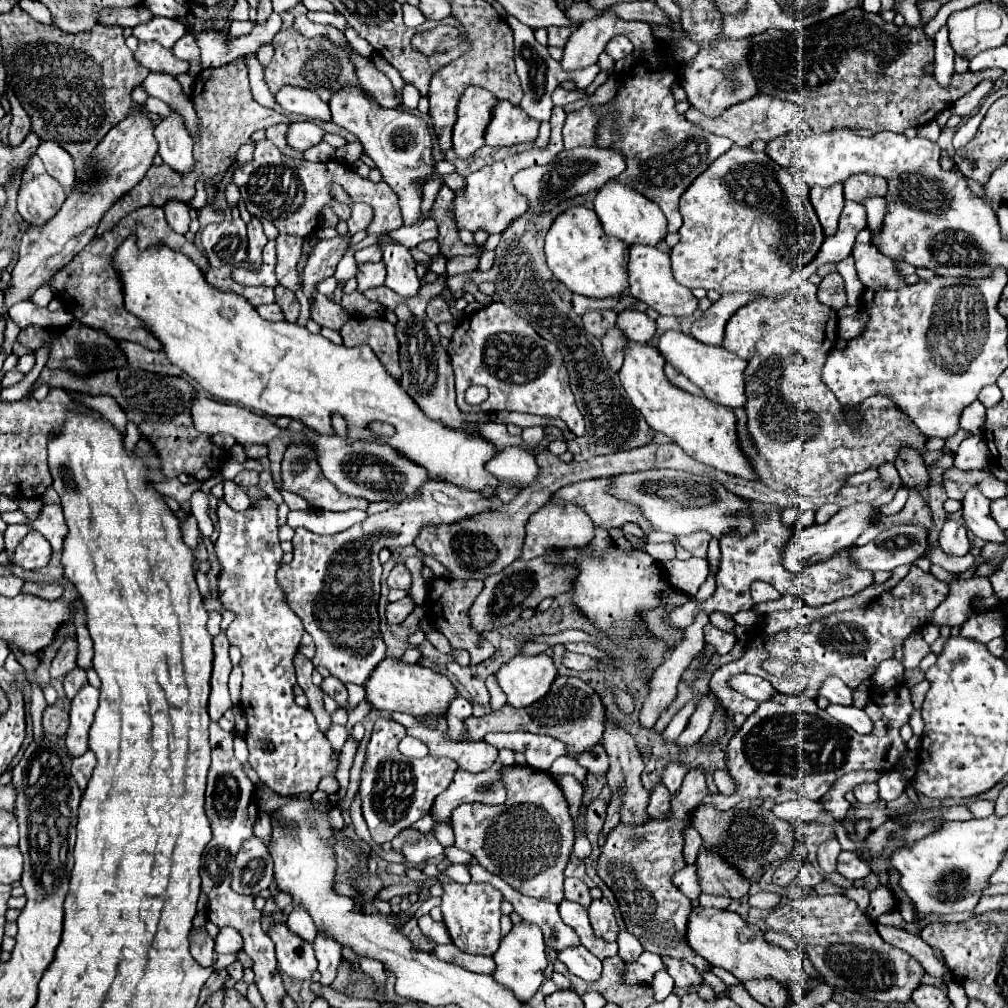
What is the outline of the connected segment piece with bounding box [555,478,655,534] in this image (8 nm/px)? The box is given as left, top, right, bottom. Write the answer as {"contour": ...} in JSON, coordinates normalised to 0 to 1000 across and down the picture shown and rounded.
{"contour":[[[592,474],[592,476],[576,476],[570,480],[564,480],[557,486],[551,488],[551,494],[555,496],[564,496],[576,502],[584,514],[588,516],[590,522],[596,524],[614,524],[620,518],[630,518],[640,530],[648,528],[650,524],[644,520],[642,514],[638,514],[636,504],[622,498],[614,496],[606,490],[606,476],[602,474]]]}

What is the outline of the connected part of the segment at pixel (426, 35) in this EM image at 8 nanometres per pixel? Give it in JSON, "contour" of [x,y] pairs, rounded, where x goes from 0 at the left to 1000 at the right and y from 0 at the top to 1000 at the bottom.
{"contour":[[[434,26],[432,30],[414,34],[410,38],[410,46],[424,56],[430,52],[449,49],[453,44],[455,44],[455,30],[449,26]]]}

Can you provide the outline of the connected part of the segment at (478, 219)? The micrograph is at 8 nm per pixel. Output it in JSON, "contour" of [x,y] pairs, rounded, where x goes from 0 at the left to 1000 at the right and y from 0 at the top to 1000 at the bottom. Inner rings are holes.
{"contour":[[[557,105],[549,107],[547,119],[545,119],[547,121],[547,141],[545,141],[545,145],[541,149],[521,149],[517,153],[505,155],[503,159],[491,161],[487,165],[479,165],[477,169],[465,173],[461,190],[451,194],[451,218],[453,218],[455,226],[463,226],[467,230],[471,230],[475,226],[481,226],[485,232],[493,232],[493,230],[499,230],[501,226],[505,226],[507,220],[511,220],[511,216],[515,216],[517,212],[523,210],[523,200],[521,200],[519,194],[515,194],[511,190],[507,177],[509,177],[511,171],[515,171],[519,167],[547,161],[559,149],[557,127],[559,127],[561,115],[563,113],[561,113],[561,109]]]}

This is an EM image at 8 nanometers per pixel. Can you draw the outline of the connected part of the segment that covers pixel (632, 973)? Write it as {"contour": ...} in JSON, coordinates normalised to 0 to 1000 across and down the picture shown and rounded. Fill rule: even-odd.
{"contour":[[[638,944],[632,952],[620,954],[618,972],[622,976],[646,976],[650,964],[654,964],[656,958],[658,958],[656,948],[646,946],[646,944]]]}

